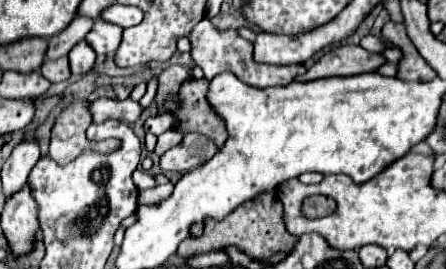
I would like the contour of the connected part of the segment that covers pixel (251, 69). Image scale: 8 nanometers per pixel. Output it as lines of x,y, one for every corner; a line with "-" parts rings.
206,17
192,29
187,37
192,41
192,51
190,51
190,55
192,55
194,63
202,67
206,79
214,79
218,73
230,71
230,73
234,73
240,81
264,89
264,87
288,85
288,83
292,83
292,79
294,79
296,75
304,75
304,73
306,73
306,67
304,67
302,63
284,65
284,67
280,67
280,65
256,63
256,61
254,61
254,49
252,49
252,43
250,43
250,41
242,39
234,29
216,31
211,21
206,19

